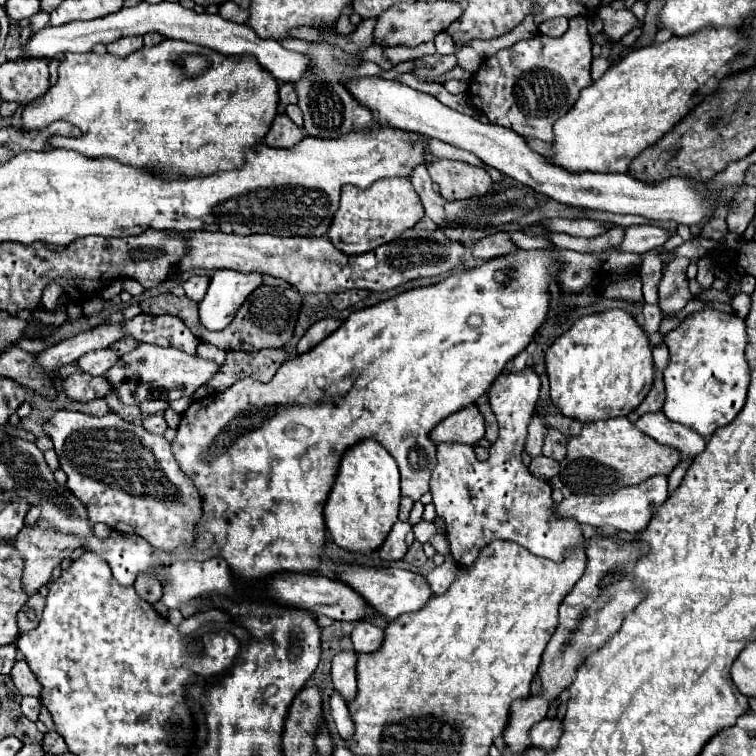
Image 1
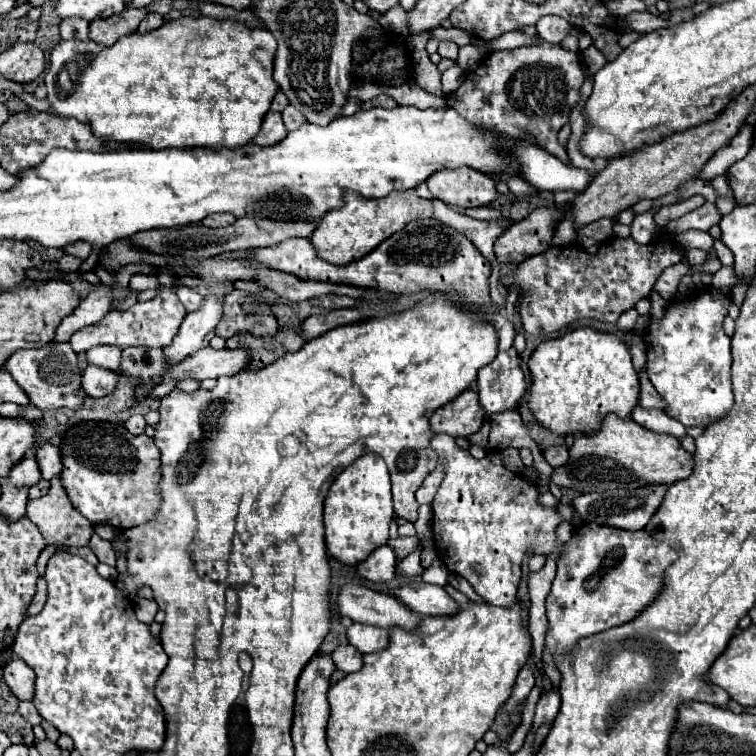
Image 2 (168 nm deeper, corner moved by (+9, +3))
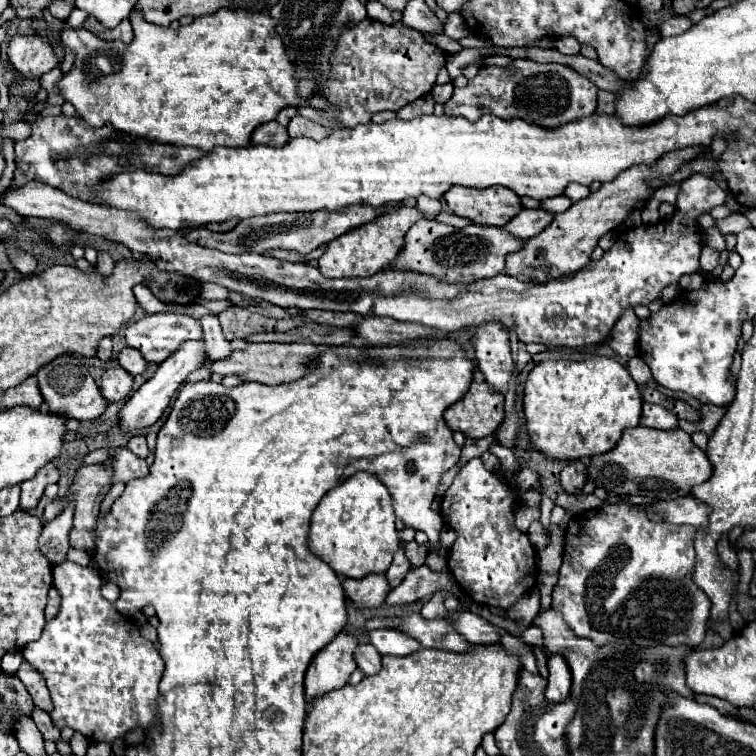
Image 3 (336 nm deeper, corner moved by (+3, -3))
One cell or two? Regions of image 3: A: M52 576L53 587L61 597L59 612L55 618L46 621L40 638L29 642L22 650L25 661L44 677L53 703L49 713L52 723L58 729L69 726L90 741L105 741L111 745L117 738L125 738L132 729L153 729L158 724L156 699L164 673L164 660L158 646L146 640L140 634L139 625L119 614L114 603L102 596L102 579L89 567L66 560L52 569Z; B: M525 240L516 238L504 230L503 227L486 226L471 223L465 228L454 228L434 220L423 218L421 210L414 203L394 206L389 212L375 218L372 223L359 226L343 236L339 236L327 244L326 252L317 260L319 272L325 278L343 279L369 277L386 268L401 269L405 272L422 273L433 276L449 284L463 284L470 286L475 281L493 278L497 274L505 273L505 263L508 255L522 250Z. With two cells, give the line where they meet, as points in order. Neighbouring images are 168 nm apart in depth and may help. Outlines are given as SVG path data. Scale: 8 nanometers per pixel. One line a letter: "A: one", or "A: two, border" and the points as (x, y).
A: one
B: two, border (422, 217), (407, 230), (404, 236), (404, 245), (390, 267)

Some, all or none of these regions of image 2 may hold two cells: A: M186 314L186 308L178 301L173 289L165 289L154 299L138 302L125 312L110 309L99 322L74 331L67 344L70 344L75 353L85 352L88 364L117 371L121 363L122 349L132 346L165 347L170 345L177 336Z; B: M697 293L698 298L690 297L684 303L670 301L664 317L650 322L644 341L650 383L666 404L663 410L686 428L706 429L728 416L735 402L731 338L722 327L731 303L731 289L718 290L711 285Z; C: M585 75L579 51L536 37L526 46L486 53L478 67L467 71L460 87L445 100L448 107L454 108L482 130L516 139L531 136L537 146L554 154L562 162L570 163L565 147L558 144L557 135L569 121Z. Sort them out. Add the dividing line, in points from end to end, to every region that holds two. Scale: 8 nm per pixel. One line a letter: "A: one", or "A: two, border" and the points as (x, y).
A: two, border (121, 349), (114, 345), (101, 344), (90, 347), (85, 352)
B: one
C: one

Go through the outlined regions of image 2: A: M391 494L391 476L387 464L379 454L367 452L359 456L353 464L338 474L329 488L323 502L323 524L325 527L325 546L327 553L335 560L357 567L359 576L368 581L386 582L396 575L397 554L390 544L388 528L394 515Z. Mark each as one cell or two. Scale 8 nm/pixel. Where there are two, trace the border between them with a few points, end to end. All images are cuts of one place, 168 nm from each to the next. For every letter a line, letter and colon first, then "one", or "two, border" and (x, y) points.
A: two, border (389, 543), (379, 545), (356, 566)

